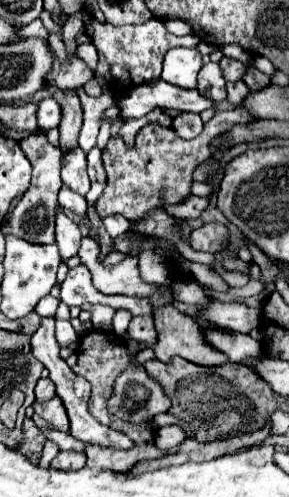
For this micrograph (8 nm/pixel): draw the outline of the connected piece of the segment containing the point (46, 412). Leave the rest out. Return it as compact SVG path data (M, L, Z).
M54 396L52 400L44 400L44 402L34 402L32 404L36 414L40 414L44 420L48 420L56 430L60 432L68 432L70 430L70 422L64 410L64 404L58 396Z

